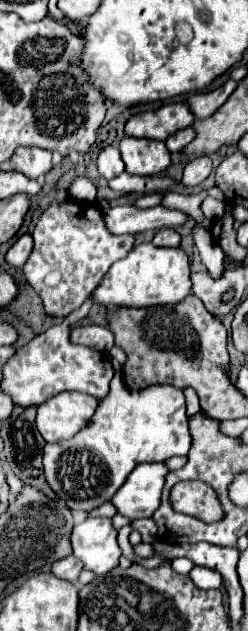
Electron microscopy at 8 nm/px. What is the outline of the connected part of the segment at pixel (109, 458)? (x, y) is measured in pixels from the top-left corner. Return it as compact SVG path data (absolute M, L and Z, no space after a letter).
M119 373L113 377L109 395L101 399L87 427L71 439L45 445L43 469L47 483L71 511L91 511L111 501L139 461L161 463L173 455L187 455L189 447L191 435L183 391L169 385L151 385L143 391L131 391Z

